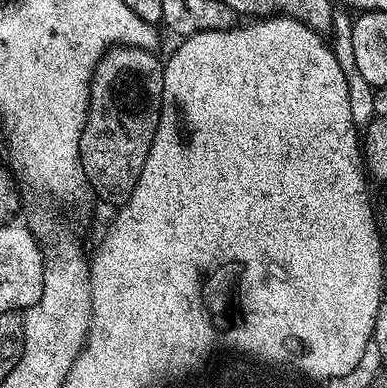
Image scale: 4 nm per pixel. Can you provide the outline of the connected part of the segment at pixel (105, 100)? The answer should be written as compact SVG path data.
M136 47L110 48L97 65L95 76L91 79L91 100L87 106L87 120L79 142L79 160L83 172L96 200L104 199L107 203L122 205L133 193L137 177L149 157L153 137L159 124L159 110L163 104L163 65L164 60L154 51Z

